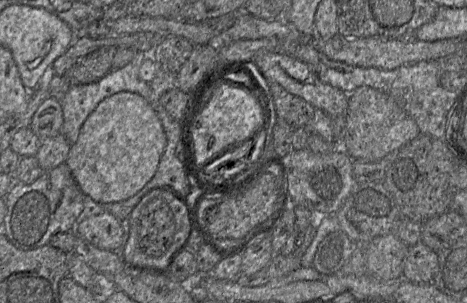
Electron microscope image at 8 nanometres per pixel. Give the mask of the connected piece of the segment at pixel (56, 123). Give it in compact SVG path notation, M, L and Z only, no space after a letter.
M48 97L34 113L30 128L41 139L51 138L61 133L63 110L61 102Z

